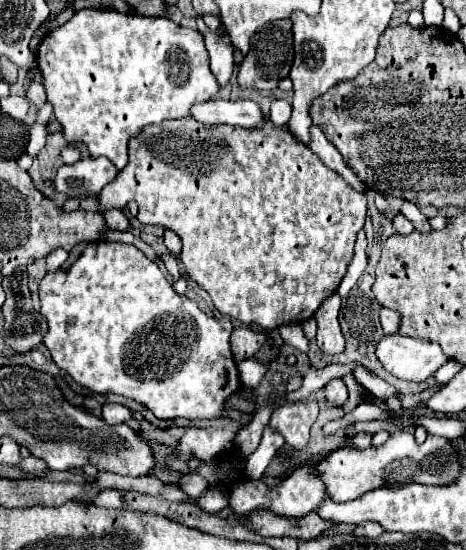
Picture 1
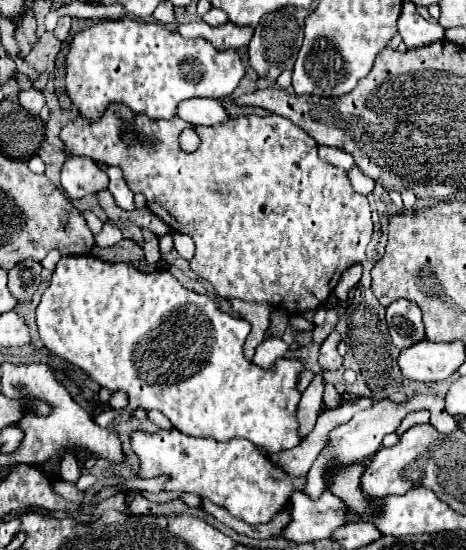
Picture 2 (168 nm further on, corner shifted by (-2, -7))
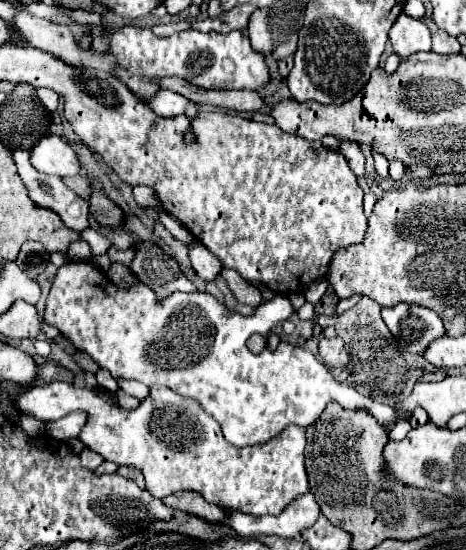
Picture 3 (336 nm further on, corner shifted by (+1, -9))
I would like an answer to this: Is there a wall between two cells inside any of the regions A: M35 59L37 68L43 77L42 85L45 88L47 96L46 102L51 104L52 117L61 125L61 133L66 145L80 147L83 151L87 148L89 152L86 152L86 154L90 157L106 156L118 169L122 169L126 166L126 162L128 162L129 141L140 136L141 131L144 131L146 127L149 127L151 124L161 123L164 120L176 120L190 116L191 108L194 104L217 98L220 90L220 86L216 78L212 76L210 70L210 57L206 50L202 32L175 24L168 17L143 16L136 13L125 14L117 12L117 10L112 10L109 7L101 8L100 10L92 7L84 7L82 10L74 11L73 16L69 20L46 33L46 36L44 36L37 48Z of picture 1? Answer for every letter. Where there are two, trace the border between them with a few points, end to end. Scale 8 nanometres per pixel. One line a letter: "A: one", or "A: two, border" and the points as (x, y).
A: one

